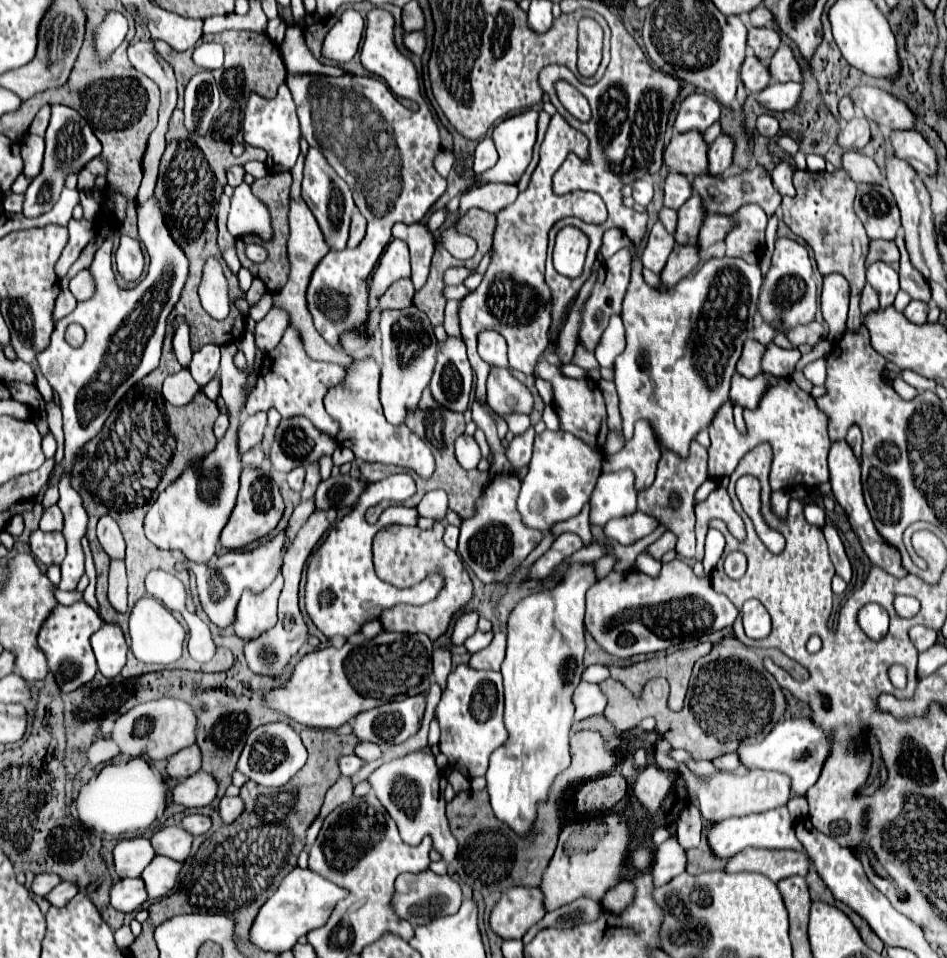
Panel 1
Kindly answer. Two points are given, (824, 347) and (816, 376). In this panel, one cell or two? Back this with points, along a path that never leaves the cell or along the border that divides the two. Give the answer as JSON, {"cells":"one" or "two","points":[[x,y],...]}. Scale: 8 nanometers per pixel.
{"cells":"two","points":[[803,371],[806,365],[808,365],[808,363],[815,362],[818,359],[825,359]]}

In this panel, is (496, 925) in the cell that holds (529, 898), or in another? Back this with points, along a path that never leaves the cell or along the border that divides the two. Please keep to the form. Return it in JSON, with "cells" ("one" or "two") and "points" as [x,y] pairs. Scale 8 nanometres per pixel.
{"cells":"one","points":[[508,910]]}

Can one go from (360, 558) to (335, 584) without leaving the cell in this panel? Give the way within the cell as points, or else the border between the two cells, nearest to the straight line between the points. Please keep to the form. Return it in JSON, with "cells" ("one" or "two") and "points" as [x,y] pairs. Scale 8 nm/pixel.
{"cells":"one","points":[[338,562]]}

